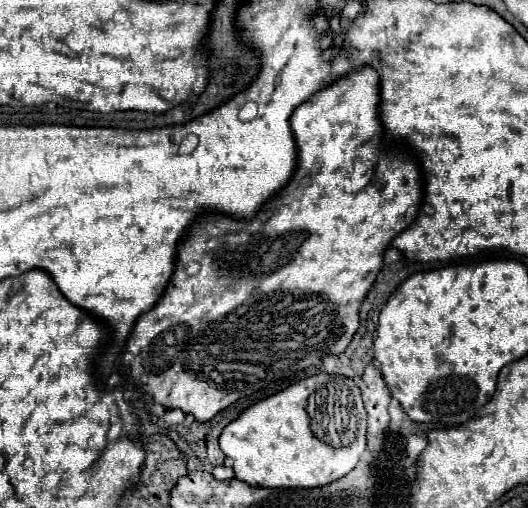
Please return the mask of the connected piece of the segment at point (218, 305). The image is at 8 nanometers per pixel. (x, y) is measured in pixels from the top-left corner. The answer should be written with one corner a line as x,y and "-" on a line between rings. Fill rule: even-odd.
365,65
355,73
341,77
329,87
317,91
311,99
307,99
293,111
289,123
291,123
293,139
297,145
297,167
287,187
283,187
277,195
273,195
261,207
259,215
253,219
235,219
221,213
203,213
201,217
197,217
191,223
191,227
185,231
185,235
179,239
175,271
161,299
155,303
153,309
145,311
135,321
135,327
127,337
125,351
121,355
119,373
123,373
125,381
131,383
135,389
143,391
141,401
145,405
145,411
149,411
153,403
159,403
165,409
181,409
185,415
193,415
195,421
205,423
205,421
211,421
219,411
223,411
231,403
259,391
271,381
283,379
285,375
307,369
311,365
321,365
321,359
325,355
341,355
359,327
357,311
367,291
371,289
379,269
383,267
383,251
389,247
395,235
399,235
405,227
413,223
415,215
419,213
419,203
423,197
423,179
421,179
421,169
417,167
417,159
413,159
411,155
405,155
401,147
399,151
397,147
383,147
383,127
379,121
379,77
375,69
-
125,367
133,367
133,373
125,373

